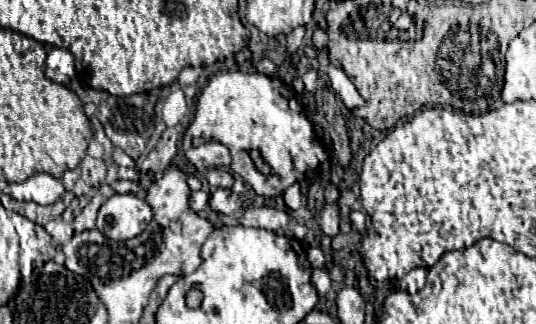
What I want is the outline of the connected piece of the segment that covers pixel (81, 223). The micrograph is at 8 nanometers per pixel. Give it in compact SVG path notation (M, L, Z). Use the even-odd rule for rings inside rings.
M97 193L97 195L91 199L91 203L81 211L81 215L75 217L75 221L71 223L71 227L73 227L75 231L95 229L95 217L97 217L97 211L99 211L101 205L103 205L103 195Z

